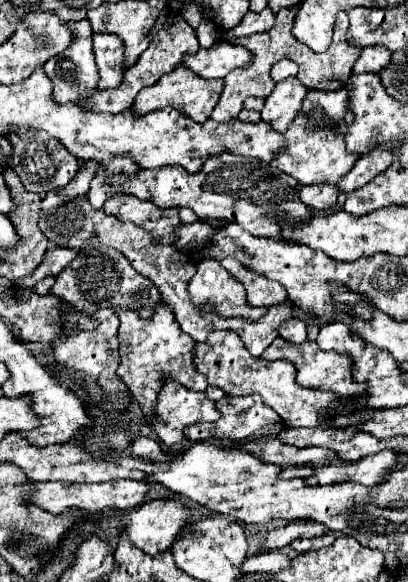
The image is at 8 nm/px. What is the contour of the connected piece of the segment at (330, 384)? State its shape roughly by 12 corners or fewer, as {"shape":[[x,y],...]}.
{"shape":[[277,337],[261,357],[287,359],[297,383],[353,397],[367,389],[353,379],[347,353],[315,349],[315,341]]}

